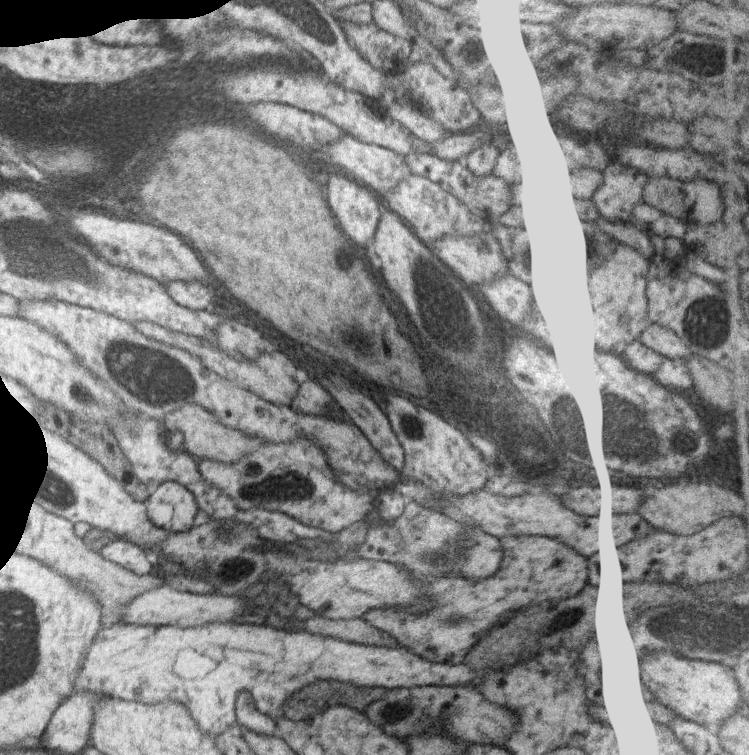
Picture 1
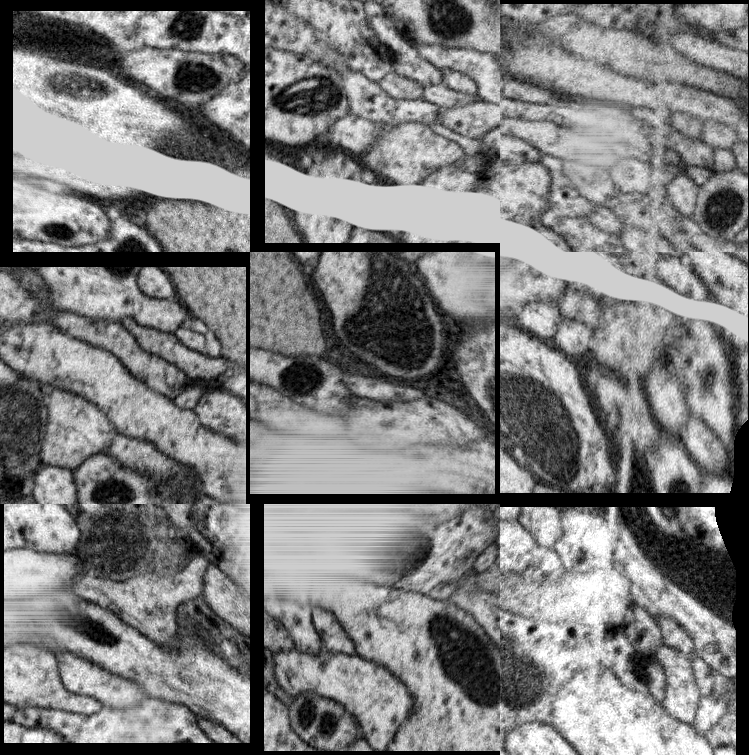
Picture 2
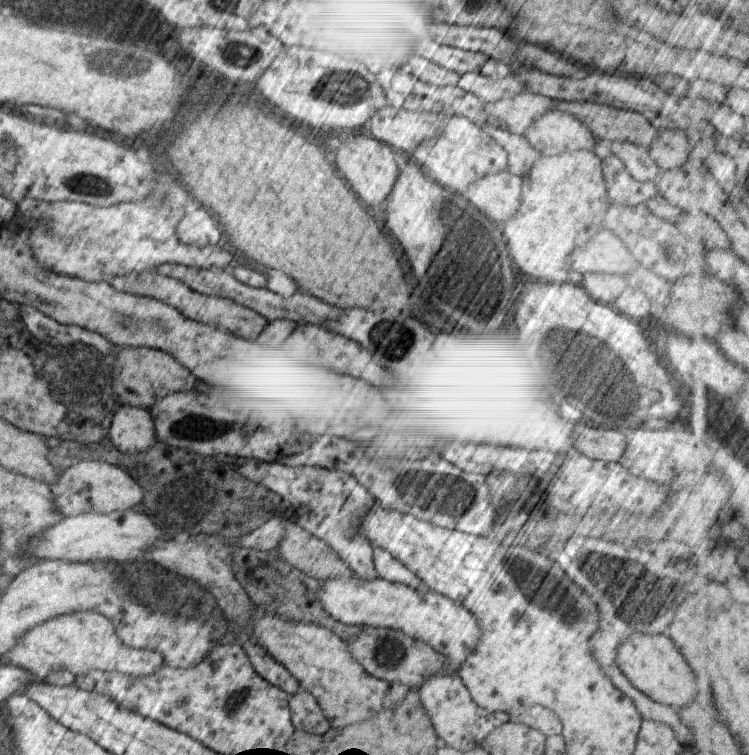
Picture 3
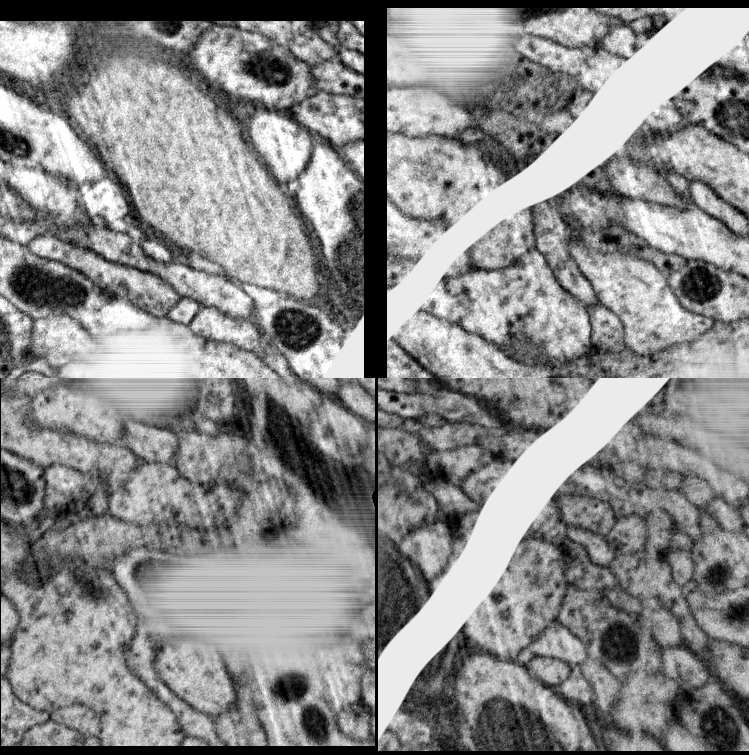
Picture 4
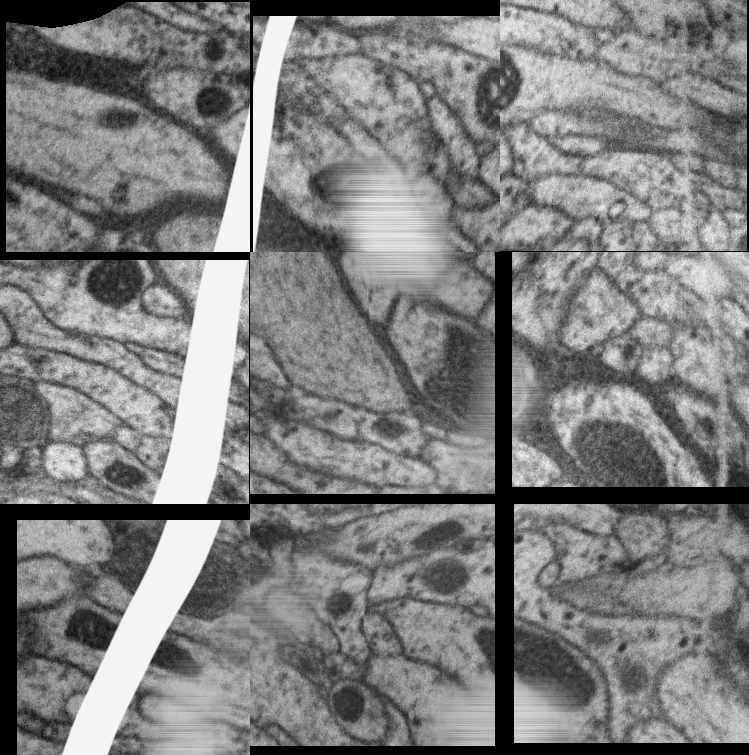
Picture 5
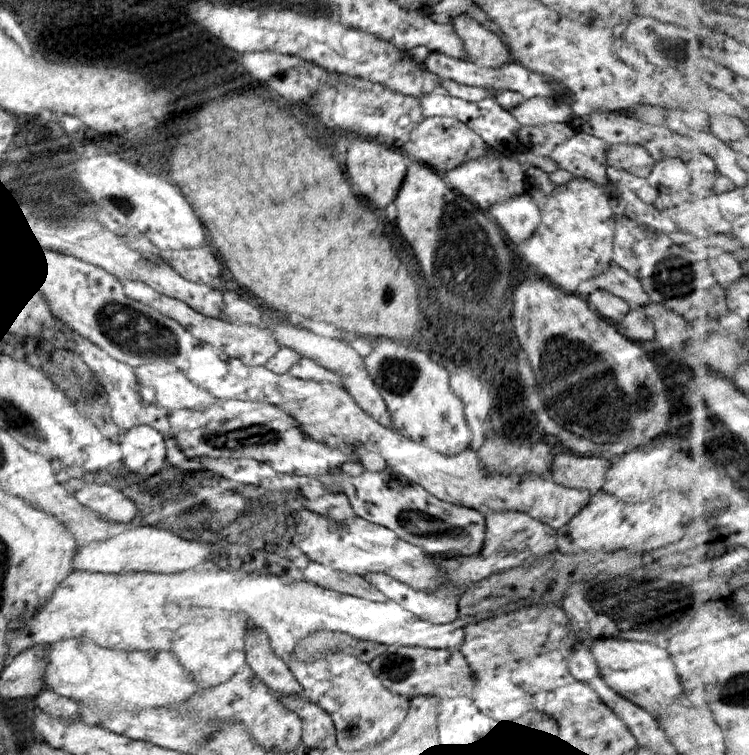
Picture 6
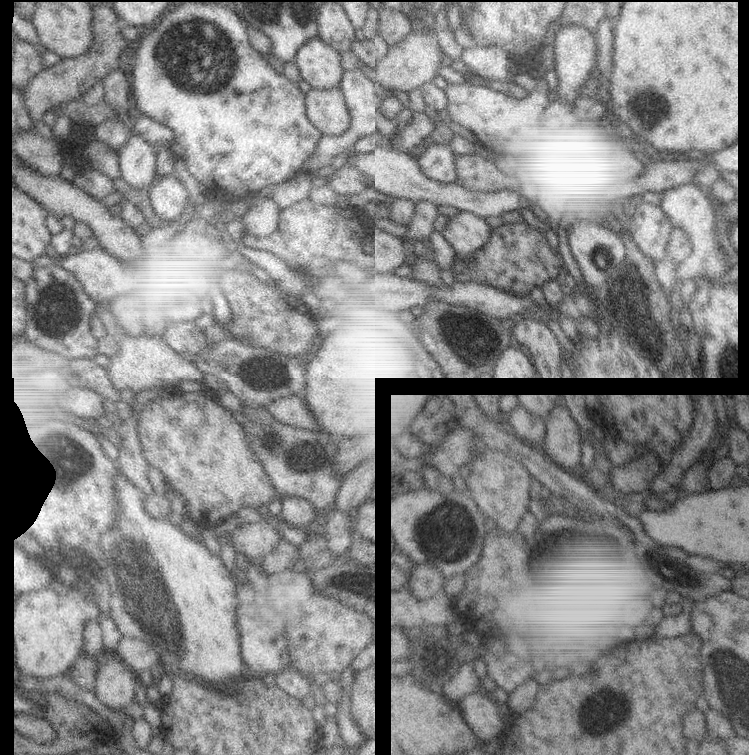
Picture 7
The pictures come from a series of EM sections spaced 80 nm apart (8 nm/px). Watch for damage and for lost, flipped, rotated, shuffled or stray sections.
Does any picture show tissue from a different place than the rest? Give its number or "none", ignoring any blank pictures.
7

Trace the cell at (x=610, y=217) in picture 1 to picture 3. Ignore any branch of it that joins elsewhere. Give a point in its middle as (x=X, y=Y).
(x=554, y=133)

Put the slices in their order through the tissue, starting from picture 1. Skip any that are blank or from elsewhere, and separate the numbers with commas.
1, 6, 4, 3, 2, 5

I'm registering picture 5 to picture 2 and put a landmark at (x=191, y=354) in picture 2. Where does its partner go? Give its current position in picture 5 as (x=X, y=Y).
(x=257, y=377)

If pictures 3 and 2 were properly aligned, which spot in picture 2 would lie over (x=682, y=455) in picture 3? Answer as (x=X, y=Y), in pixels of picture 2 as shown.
(x=595, y=540)

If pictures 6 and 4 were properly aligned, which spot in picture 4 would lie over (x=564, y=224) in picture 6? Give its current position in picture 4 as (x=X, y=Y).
(x=511, y=593)

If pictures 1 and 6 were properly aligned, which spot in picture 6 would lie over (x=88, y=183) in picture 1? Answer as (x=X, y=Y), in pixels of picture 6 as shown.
(x=118, y=127)

